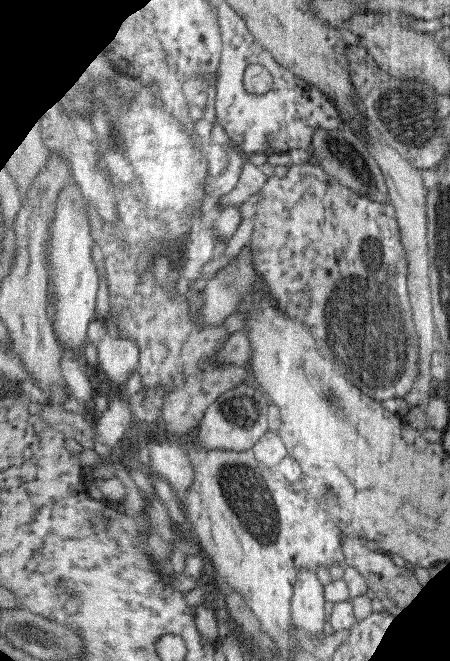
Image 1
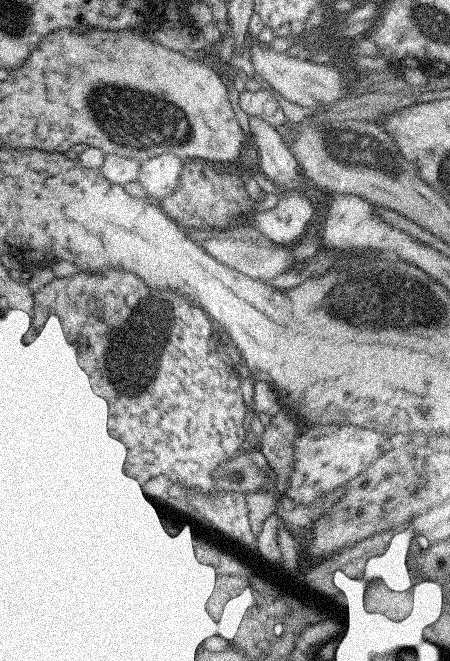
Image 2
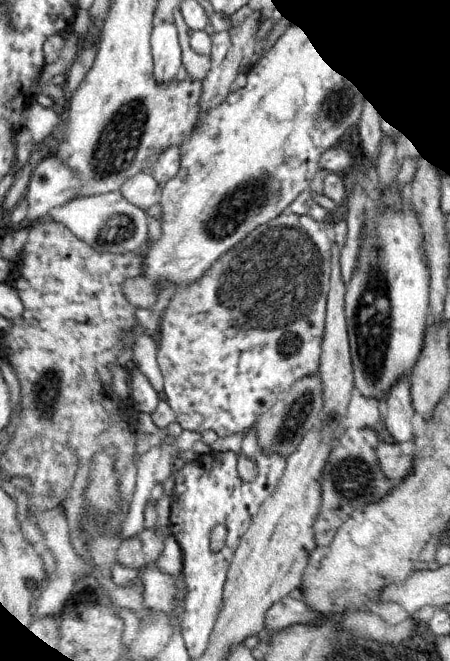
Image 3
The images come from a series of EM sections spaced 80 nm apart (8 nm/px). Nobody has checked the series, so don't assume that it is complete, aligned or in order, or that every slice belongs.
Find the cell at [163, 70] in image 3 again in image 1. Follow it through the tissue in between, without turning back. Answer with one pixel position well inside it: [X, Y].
[307, 606]

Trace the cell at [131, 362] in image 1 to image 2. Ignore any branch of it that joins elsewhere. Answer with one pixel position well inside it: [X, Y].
[287, 225]

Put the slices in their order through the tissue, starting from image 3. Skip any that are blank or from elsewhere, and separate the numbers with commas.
3, 1, 2

